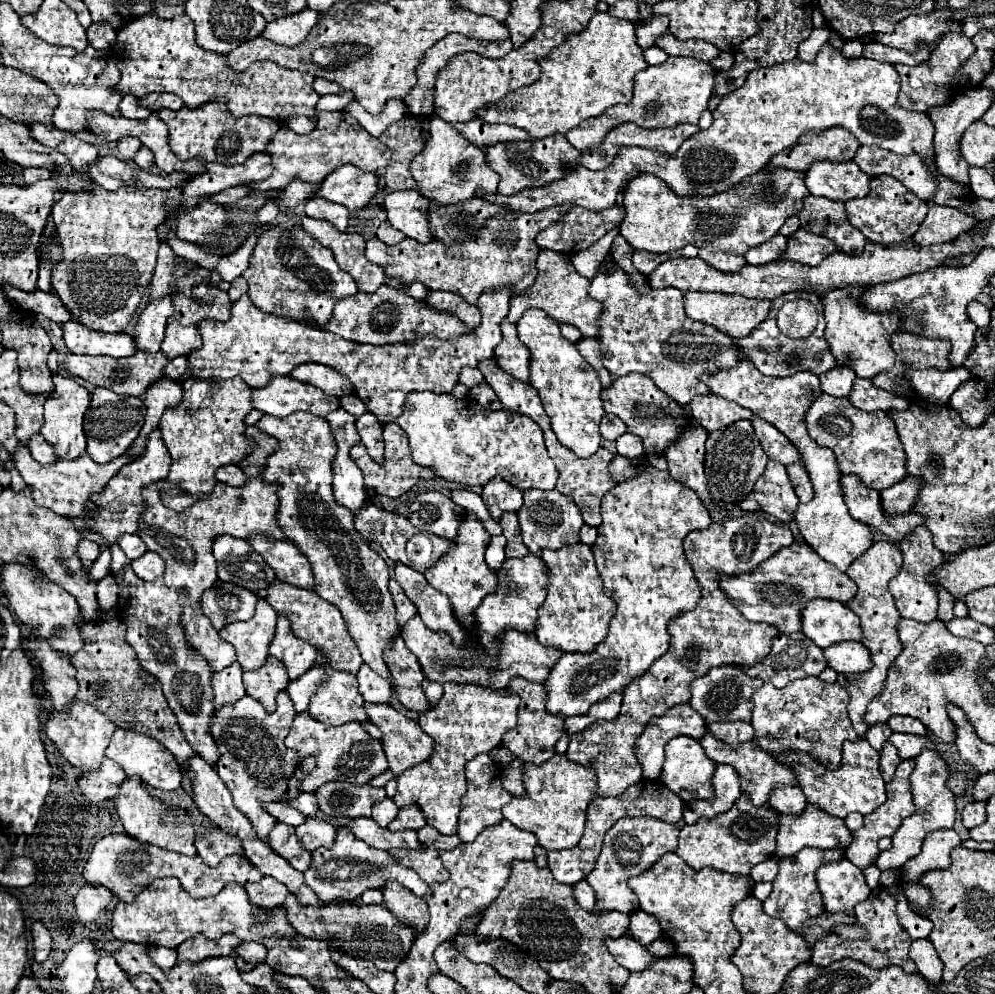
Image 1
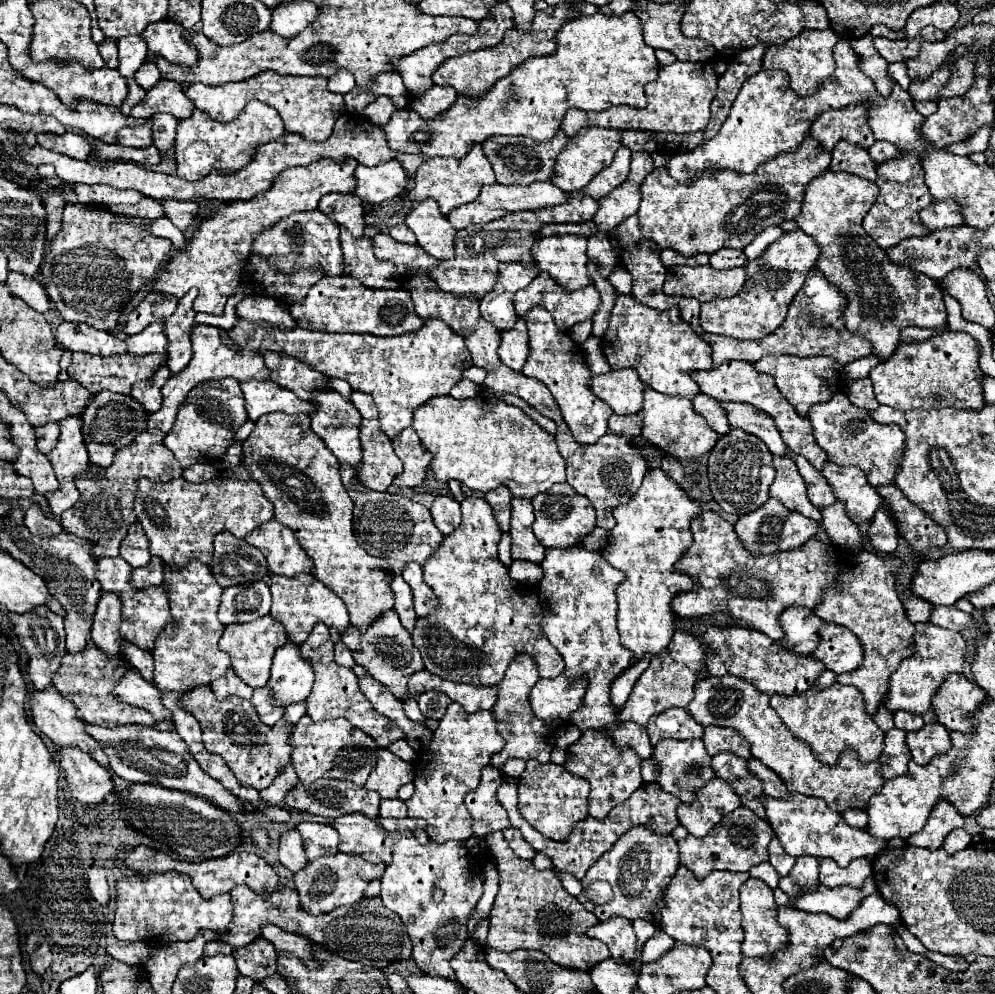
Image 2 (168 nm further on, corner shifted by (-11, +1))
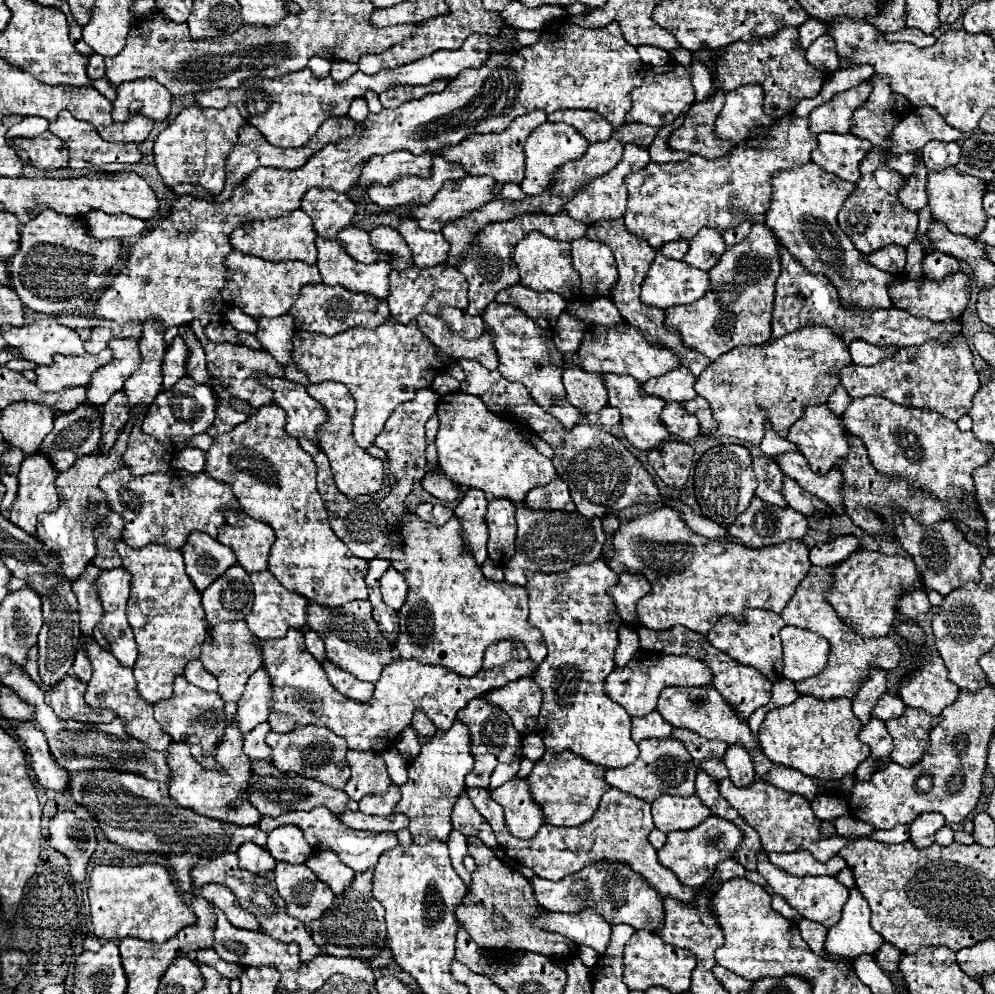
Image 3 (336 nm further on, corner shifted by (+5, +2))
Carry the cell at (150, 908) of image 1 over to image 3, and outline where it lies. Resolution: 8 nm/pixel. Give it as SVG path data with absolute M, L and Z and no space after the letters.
M98 865L92 869L88 879L88 899L94 935L102 941L136 937L142 941L164 943L180 929L192 925L196 919L196 915L186 907L180 893L176 891L168 869L164 869L162 865Z

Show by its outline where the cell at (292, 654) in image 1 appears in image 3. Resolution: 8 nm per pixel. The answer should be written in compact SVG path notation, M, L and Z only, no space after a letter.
M258 669L246 683L246 689L238 701L236 721L242 735L250 733L256 725L268 719L268 699L272 697L272 687L264 669Z

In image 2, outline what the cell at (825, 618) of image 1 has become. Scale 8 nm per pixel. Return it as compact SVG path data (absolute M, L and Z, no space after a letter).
M786 608L780 624L784 624L786 636L782 644L786 648L792 648L796 654L812 654L820 644L820 628L828 622L810 608Z

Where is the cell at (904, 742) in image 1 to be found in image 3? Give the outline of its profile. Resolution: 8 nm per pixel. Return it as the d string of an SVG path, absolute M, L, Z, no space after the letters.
M906 707L900 719L886 721L888 733L894 739L890 761L902 767L916 765L930 743L930 737L928 737L930 729L936 727L940 721L942 721L940 715L932 717L924 709L912 709L912 707Z

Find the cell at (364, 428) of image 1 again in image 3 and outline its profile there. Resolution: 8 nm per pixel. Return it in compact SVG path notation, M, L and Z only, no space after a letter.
M312 383L308 385L308 395L312 395L326 411L328 419L318 427L318 447L326 453L332 475L336 481L336 487L348 497L356 499L358 495L372 495L382 487L384 481L384 461L370 457L362 447L356 445L352 439L352 411L354 411L354 399L348 387L342 383Z

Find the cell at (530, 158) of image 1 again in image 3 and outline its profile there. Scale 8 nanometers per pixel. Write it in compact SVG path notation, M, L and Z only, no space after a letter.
M532 111L528 115L522 115L520 119L514 119L508 129L502 133L486 133L486 135L470 135L458 145L444 147L440 155L450 161L460 165L468 175L488 175L496 179L498 183L520 183L524 179L524 143L526 137L546 121L544 111Z

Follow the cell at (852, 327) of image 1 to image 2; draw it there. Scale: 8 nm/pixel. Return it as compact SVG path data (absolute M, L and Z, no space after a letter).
M826 170L820 174L816 180L812 180L804 192L804 202L802 202L802 212L796 218L800 230L810 234L822 248L822 260L816 264L816 268L826 276L830 284L834 284L848 300L844 312L842 312L842 322L848 328L852 336L860 336L872 344L872 356L880 360L888 360L892 352L896 350L896 344L900 340L900 332L908 326L919 326L928 330L940 330L946 326L946 306L942 298L942 290L938 288L938 282L918 274L910 272L910 268L896 266L888 260L886 252L874 244L874 240L864 232L862 228L862 216L870 210L870 206L876 202L878 196L878 186L868 180L860 180L856 176L848 176L844 172L830 172Z

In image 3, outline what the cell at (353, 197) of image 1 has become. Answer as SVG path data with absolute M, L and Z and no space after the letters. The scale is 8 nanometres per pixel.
M392 151L388 155L376 155L362 167L362 175L358 183L362 187L368 187L372 183L388 185L408 175L430 177L432 175L432 155L434 153L416 157L408 151Z

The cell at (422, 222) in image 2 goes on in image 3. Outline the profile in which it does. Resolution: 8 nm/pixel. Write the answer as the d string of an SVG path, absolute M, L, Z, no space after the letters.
M402 217L398 225L398 233L404 237L408 247L412 249L414 265L420 269L442 265L448 259L448 241L442 233L424 231L410 217Z

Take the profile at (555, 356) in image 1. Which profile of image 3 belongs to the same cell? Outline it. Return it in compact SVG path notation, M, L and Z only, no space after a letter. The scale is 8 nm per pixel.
M496 301L482 311L482 319L486 329L492 333L492 345L498 353L498 371L502 377L508 381L518 381L522 383L530 395L536 399L536 403L544 409L550 409L556 419L562 421L564 427L572 427L582 421L582 413L576 411L566 399L566 391L562 385L562 359L560 353L556 351L552 337L548 333L546 341L546 331L534 323L524 311L512 307L512 305L498 305Z

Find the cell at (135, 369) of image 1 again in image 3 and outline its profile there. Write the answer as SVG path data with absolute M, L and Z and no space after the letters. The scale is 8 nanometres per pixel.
M104 349L98 355L56 355L46 367L36 367L36 385L42 391L60 391L68 387L86 387L90 375L112 361L112 351Z

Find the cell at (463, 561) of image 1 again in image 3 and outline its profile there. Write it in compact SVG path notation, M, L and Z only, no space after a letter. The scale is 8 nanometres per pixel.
M412 511L402 523L390 561L408 583L408 597L398 611L400 635L396 649L400 657L436 663L464 677L472 677L482 669L484 649L490 643L514 637L524 643L532 663L540 665L546 659L548 651L540 631L528 623L526 587L486 579L472 555L464 551L456 517L436 527L420 521Z

